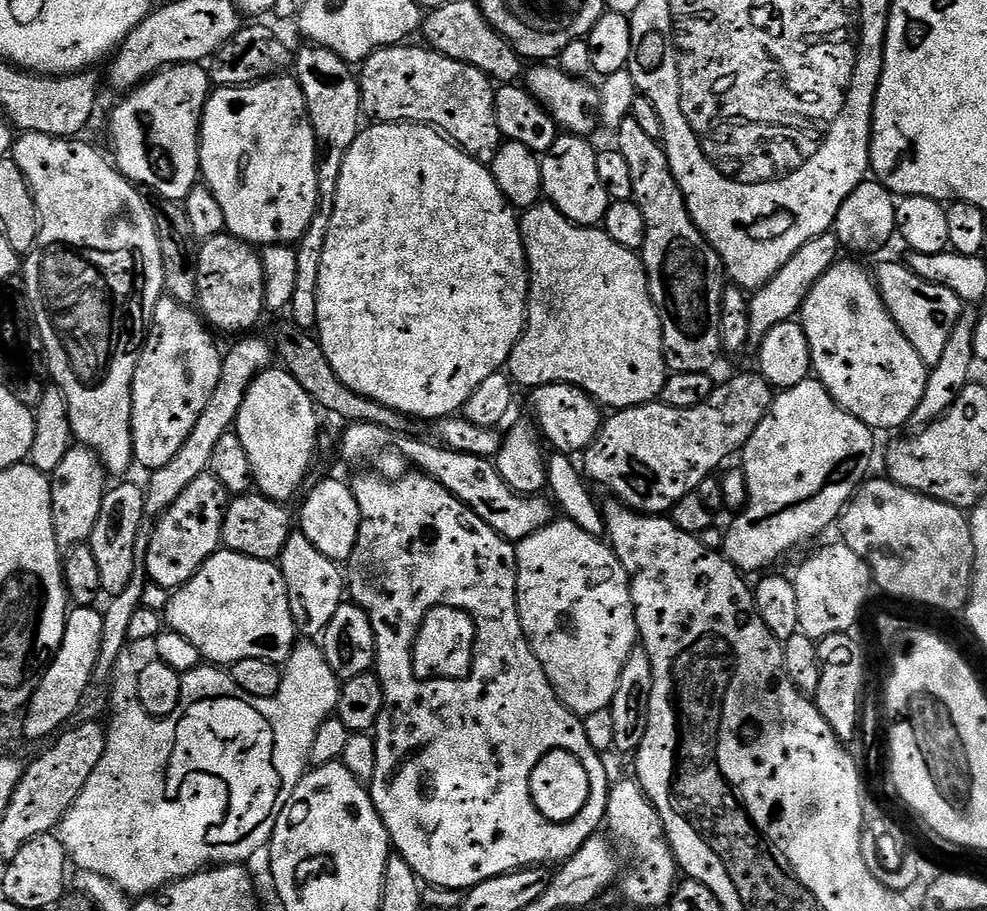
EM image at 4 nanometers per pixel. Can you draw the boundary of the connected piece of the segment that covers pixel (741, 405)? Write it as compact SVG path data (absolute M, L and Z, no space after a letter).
M752 370L752 372L740 372L737 376L729 378L725 384L717 383L713 387L710 398L706 398L706 402L702 402L702 406L694 406L690 410L678 410L674 406L666 406L659 402L653 402L650 404L640 404L636 408L622 408L611 413L612 416L603 421L600 425L600 432L596 436L594 443L587 448L583 453L582 459L582 472L585 477L593 485L601 484L608 492L613 492L615 499L621 504L627 504L629 508L635 510L635 512L642 512L645 514L668 514L671 513L673 506L678 503L682 498L686 498L691 492L699 489L702 481L706 477L713 475L723 460L728 460L732 455L739 453L743 449L744 445L748 443L748 439L754 434L754 430L758 430L758 422L762 422L762 418L766 418L766 414L770 410L772 401L774 399L774 389L771 384L768 383L767 378L760 375L759 371Z

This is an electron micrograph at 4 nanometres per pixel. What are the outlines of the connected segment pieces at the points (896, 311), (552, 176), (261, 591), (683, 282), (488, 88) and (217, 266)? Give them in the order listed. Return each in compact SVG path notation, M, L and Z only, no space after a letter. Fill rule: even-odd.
M888 260L885 264L878 265L877 268L874 268L874 279L885 310L892 315L894 322L898 322L898 330L902 330L902 334L906 334L906 342L910 342L910 346L914 346L914 350L918 350L922 362L929 370L938 366L942 353L946 350L946 342L950 342L950 334L954 334L954 326L960 321L962 315L962 301L958 298L958 294L954 294L954 290L946 290L946 286L926 282L925 278L920 278L904 262L895 264L894 261Z
M557 135L554 146L550 146L550 150L543 153L540 162L543 195L547 203L553 204L571 224L599 225L610 203L606 186L602 186L598 178L597 149L592 148L592 142L582 136Z
M217 550L182 587L172 592L166 624L171 631L194 642L201 657L213 665L231 666L242 662L242 658L266 658L283 665L298 643L290 600L279 563Z
M629 115L615 129L615 147L630 165L630 178L634 181L632 199L646 218L646 242L642 249L644 269L648 272L648 289L652 301L660 309L660 321L664 327L664 362L672 372L711 373L716 359L722 356L720 347L720 307L726 287L726 269L720 256L708 244L708 239L698 230L684 201L682 190L670 170L663 147L643 132L642 126Z
M427 46L379 48L358 68L367 115L386 124L427 124L439 130L479 164L491 165L502 143L496 117L496 88L488 73L434 52Z
M231 234L203 241L199 248L200 253L197 256L195 253L194 256L194 287L203 319L217 333L251 333L255 329L252 327L259 322L260 315L265 315L266 312L264 275L259 251L245 240L239 240Z

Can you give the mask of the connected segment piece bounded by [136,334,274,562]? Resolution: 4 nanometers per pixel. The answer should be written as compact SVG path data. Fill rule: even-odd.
M248 334L233 346L229 352L223 353L220 362L220 373L218 374L218 386L214 386L214 394L210 394L210 402L206 402L206 410L198 414L198 422L194 422L194 430L190 430L190 438L182 442L182 450L170 458L166 466L155 469L152 476L146 483L146 495L144 497L144 521L138 530L138 542L136 543L136 559L144 561L150 546L152 537L153 522L159 520L160 515L174 502L178 500L182 490L194 482L194 478L205 475L210 466L210 457L222 434L233 431L236 415L240 412L242 402L250 390L250 386L263 374L273 367L274 364L274 344L271 339L263 340L257 334Z

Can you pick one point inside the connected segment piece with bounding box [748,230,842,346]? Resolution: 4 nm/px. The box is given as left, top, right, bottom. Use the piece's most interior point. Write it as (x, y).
(781, 299)

